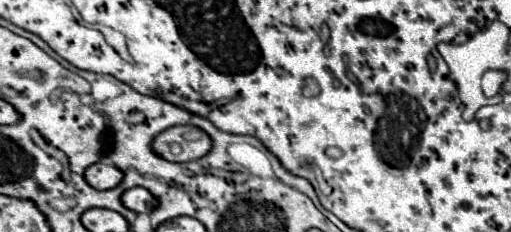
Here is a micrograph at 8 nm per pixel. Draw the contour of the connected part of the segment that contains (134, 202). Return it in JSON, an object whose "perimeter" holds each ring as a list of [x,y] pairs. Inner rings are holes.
{"perimeter":[[[144,187],[128,189],[122,193],[120,199],[122,199],[122,205],[134,213],[150,213],[158,205],[158,201]]]}

